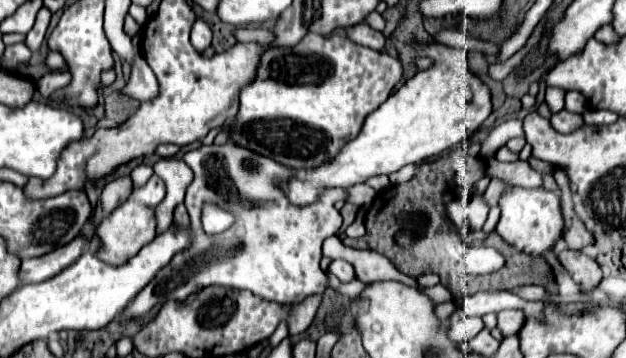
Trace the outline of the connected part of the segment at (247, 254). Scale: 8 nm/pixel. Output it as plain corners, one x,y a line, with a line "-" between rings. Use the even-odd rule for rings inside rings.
211,144
189,150
183,160
195,174
185,194
191,224
201,224
201,204
205,204
205,200
217,200
219,204
225,204
225,208
233,208
233,212
237,212
237,222
221,236
197,236
197,248
175,256
173,264
163,268
157,274
157,280
137,294
137,300
133,300
119,316
121,324
145,316
161,302
161,296
165,294
161,290
167,290
169,300
185,300
191,294
217,284
249,290
255,296
281,306
293,306
313,294
323,294
327,276
319,268
321,244
341,228
341,214
333,204
346,200
345,190
329,188
317,204
311,204
309,208
289,208
281,192
273,188
273,176
289,176
293,170
273,160
265,160
265,156
253,156
253,152
245,152
245,148
233,148
233,144

